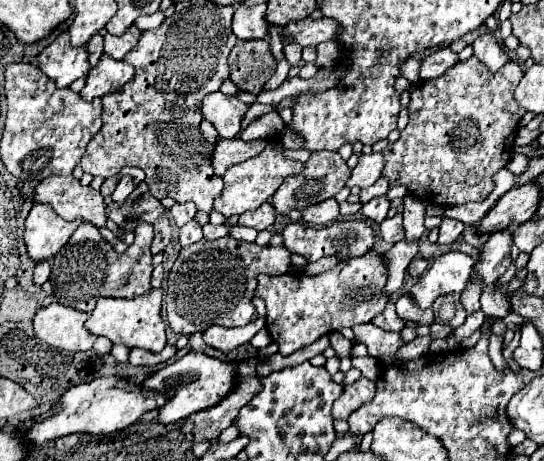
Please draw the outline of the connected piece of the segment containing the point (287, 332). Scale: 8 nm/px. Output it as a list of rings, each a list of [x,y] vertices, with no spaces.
[[[370,249],[364,257],[344,261],[320,275],[260,275],[256,297],[264,299],[266,303],[266,329],[280,345],[280,353],[290,355],[340,327],[370,323],[376,315],[384,311],[384,305],[390,299],[388,293],[384,293],[386,279],[388,267],[384,265],[384,253]]]

